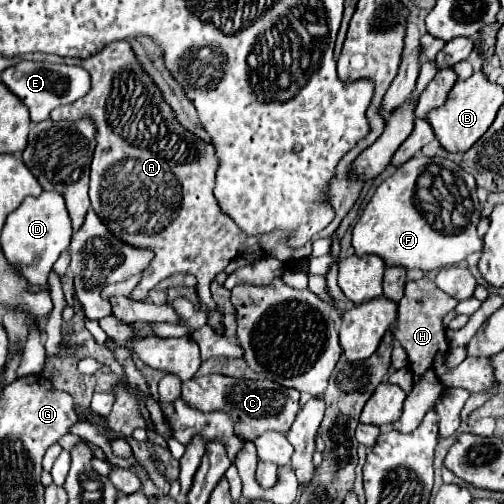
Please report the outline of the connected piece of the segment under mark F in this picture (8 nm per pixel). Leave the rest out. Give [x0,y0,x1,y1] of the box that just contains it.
[353,155,483,271]

